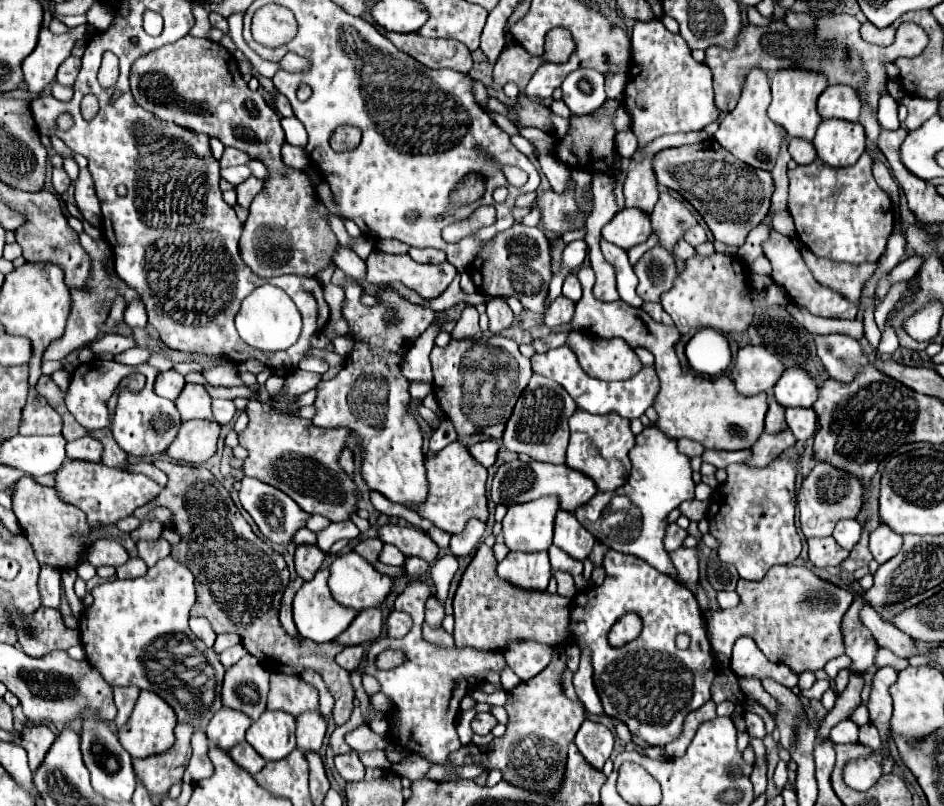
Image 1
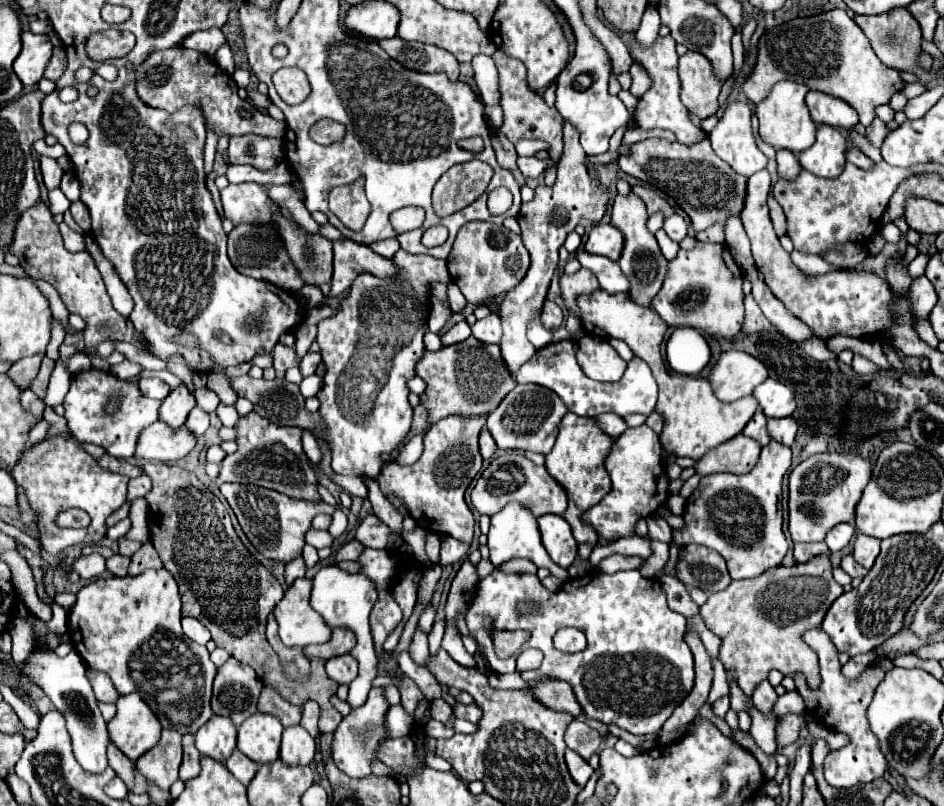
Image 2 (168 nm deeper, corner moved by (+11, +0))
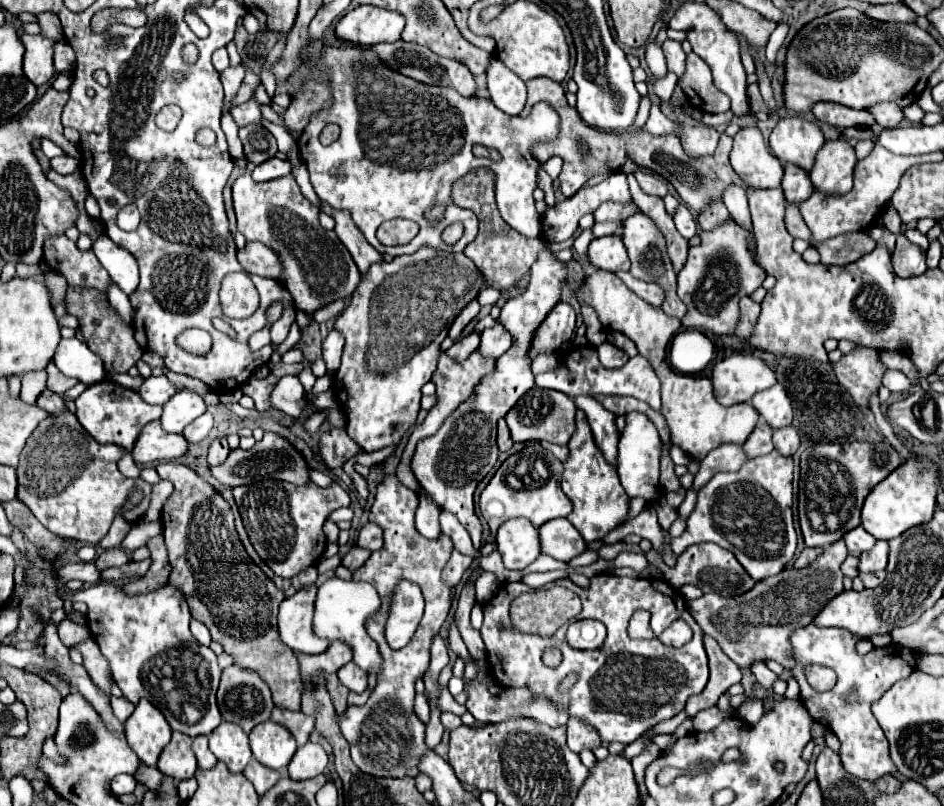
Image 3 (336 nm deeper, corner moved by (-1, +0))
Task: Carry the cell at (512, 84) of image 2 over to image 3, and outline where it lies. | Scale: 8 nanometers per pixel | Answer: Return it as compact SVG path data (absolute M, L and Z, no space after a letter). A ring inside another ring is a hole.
M538 77L538 79L532 79L530 83L526 83L526 87L528 87L528 103L526 103L526 109L522 115L528 115L530 107L538 101L548 101L558 109L560 133L558 133L556 141L536 145L534 153L536 153L538 161L546 161L552 155L562 157L564 165L562 165L562 173L560 173L560 191L564 197L572 197L590 177L608 175L608 173L612 173L612 169L613 172L618 171L624 165L628 155L634 155L634 163L638 167L652 169L654 173L658 173L666 181L670 181L674 185L674 189L678 191L680 199L694 213L700 213L714 197L720 197L730 183L742 185L742 181L738 179L736 171L730 167L730 161L728 161L728 155L732 151L732 137L728 137L728 135L720 137L720 143L718 143L714 155L704 157L704 159L690 159L686 155L686 151L682 149L680 139L676 135L652 135L642 129L624 131L622 135L606 135L604 131L594 131L594 127L588 127L586 123L582 123L578 111L566 103L564 89L560 83L554 83L546 77ZM578 139L582 139L582 143L586 143L586 147L588 147L586 151L582 151L582 147L578 147Z

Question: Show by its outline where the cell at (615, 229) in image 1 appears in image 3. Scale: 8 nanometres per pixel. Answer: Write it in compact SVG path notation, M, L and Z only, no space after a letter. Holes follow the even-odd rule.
M618 235L598 237L588 247L588 261L596 269L618 273L630 269L630 259L626 255L624 243Z

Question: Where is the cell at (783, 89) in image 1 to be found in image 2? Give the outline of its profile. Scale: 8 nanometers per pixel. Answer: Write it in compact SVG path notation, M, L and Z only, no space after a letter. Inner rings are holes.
M780 81L770 89L768 97L764 97L756 105L756 117L760 121L760 135L774 149L788 149L794 155L798 155L800 151L808 149L814 143L816 123L812 121L812 117L808 113L808 107L804 103L804 97L806 97L808 91L810 89L806 89L806 85L802 85L802 83Z

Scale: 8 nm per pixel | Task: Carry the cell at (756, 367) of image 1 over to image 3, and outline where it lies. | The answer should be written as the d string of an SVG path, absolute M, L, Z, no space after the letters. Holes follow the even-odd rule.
M736 353L728 359L718 361L712 367L712 387L714 395L720 405L736 405L736 403L746 403L750 401L758 391L764 391L768 387L776 385L776 375L774 371L758 357L746 355L746 353Z

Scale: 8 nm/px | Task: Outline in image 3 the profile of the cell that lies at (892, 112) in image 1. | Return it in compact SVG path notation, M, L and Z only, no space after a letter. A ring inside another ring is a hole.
M914 103L914 105L910 105L910 107L904 107L902 111L904 111L904 117L906 117L908 121L916 123L916 125L918 125L918 123L924 119L924 115L926 115L926 113L916 105L916 103Z

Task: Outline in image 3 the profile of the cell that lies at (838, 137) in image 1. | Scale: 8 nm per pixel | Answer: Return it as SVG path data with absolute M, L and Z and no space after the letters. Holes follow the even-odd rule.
M826 141L816 155L810 179L816 191L824 195L846 195L852 189L852 173L856 167L854 147L844 141Z

